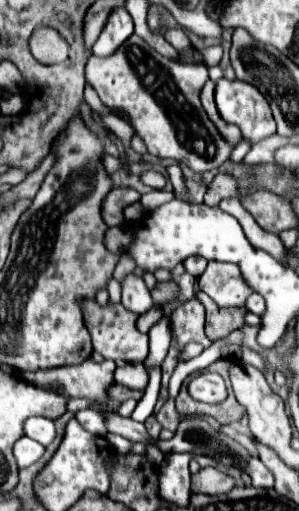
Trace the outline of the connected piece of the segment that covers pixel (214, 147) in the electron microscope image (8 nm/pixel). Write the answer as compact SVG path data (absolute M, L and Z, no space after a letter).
M132 34L112 56L108 58L92 56L88 60L86 82L98 92L104 106L122 108L130 116L130 122L134 124L134 130L144 140L148 154L158 158L174 158L194 172L218 168L228 160L232 146L218 134L216 126L210 122L210 118L206 116L200 104L200 88L208 82L208 68L204 64L166 58L160 52L156 52L144 38Z

